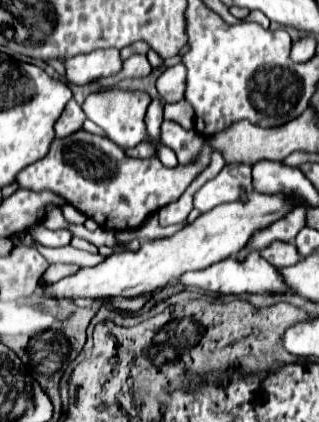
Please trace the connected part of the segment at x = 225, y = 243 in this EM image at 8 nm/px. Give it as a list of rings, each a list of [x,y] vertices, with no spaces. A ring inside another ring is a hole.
[[[250,190],[244,200],[220,204],[214,210],[200,214],[192,224],[186,224],[174,236],[148,240],[140,246],[138,252],[112,254],[102,264],[94,268],[82,268],[74,276],[56,282],[54,286],[46,288],[44,294],[54,298],[66,298],[72,302],[90,302],[108,296],[134,298],[152,292],[180,278],[184,272],[196,272],[208,268],[218,260],[238,254],[250,242],[250,236],[254,236],[254,232],[268,228],[274,220],[280,220],[290,210],[290,204],[286,204],[282,196],[262,196],[260,192]]]

